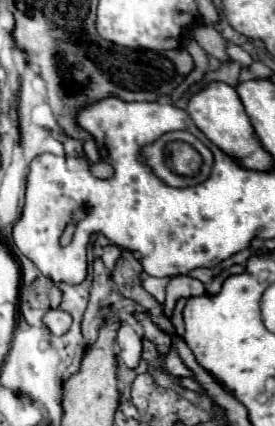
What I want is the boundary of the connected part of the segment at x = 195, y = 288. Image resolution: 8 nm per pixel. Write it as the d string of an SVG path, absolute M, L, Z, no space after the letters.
M178 275L178 277L172 277L170 283L168 283L168 295L166 295L166 301L164 301L164 315L170 319L172 317L172 311L174 311L174 305L180 297L188 299L192 295L204 295L204 285L198 281L198 279L192 279L192 277L186 277L186 275Z

